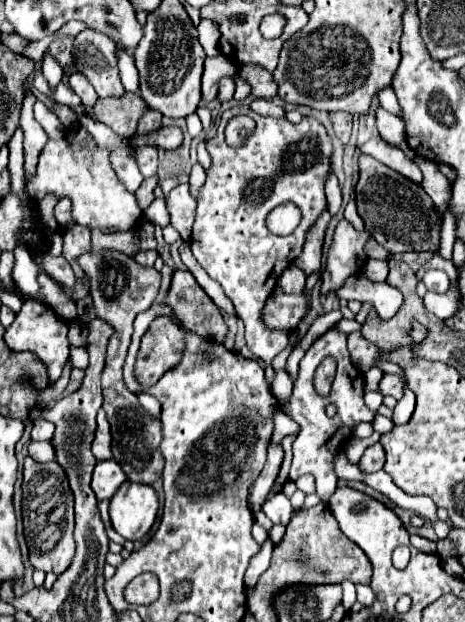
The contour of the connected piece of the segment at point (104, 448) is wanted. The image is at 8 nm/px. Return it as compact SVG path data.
M103 410L97 414L97 434L93 440L93 454L97 460L111 458L111 432L109 432L109 422Z

